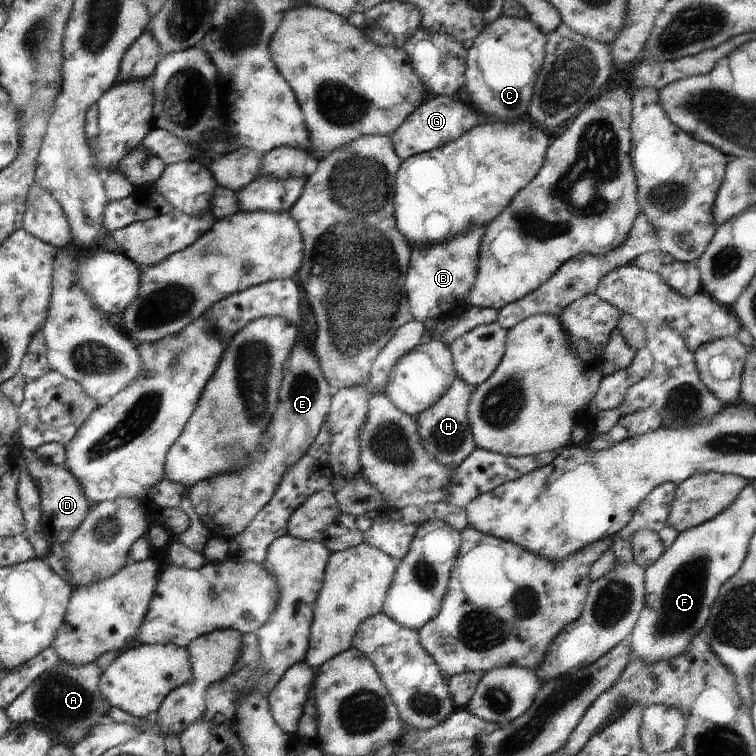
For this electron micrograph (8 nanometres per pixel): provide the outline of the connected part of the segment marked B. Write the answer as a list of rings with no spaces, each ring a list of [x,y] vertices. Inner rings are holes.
[[[478,226],[454,237],[445,243],[426,243],[411,247],[410,270],[406,274],[406,287],[410,300],[411,315],[414,320],[424,323],[428,320],[441,322],[443,319],[460,317],[469,307],[466,298],[471,288],[478,280],[479,254],[482,251],[483,237],[486,236],[486,226]]]

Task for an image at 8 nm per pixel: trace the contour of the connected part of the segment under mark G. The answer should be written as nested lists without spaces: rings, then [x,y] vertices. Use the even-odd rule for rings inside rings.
[[[446,95],[429,96],[422,105],[410,113],[410,116],[393,132],[390,138],[396,154],[403,161],[456,140],[478,125],[479,118],[480,116],[474,110],[474,104],[466,106],[460,100],[456,100],[456,96],[454,98]]]

